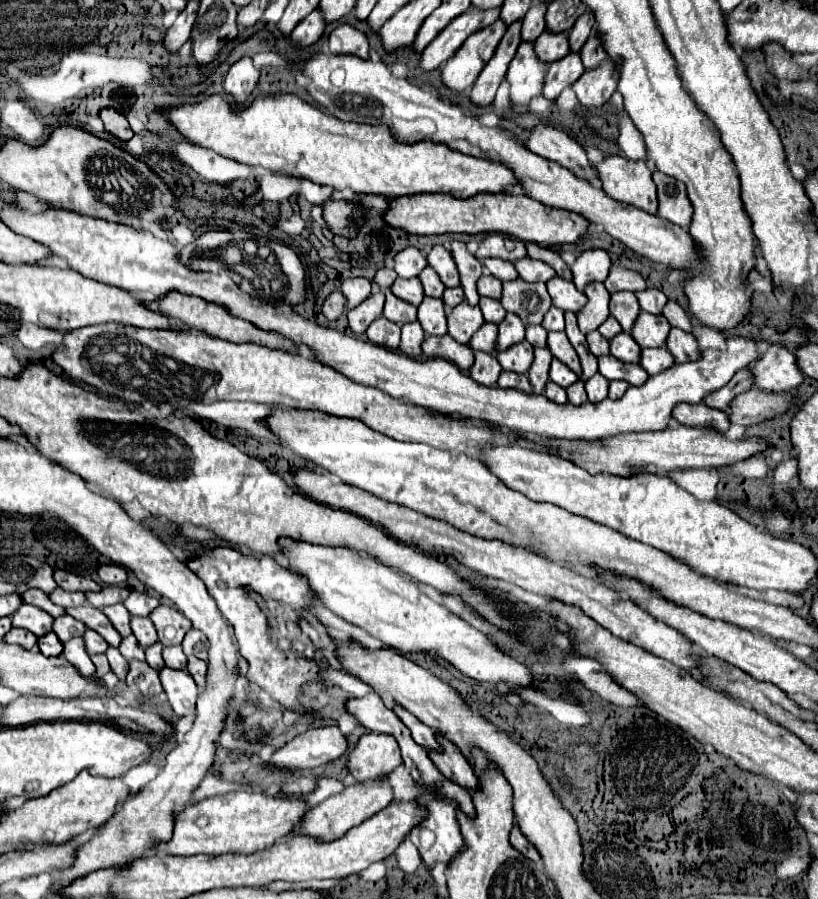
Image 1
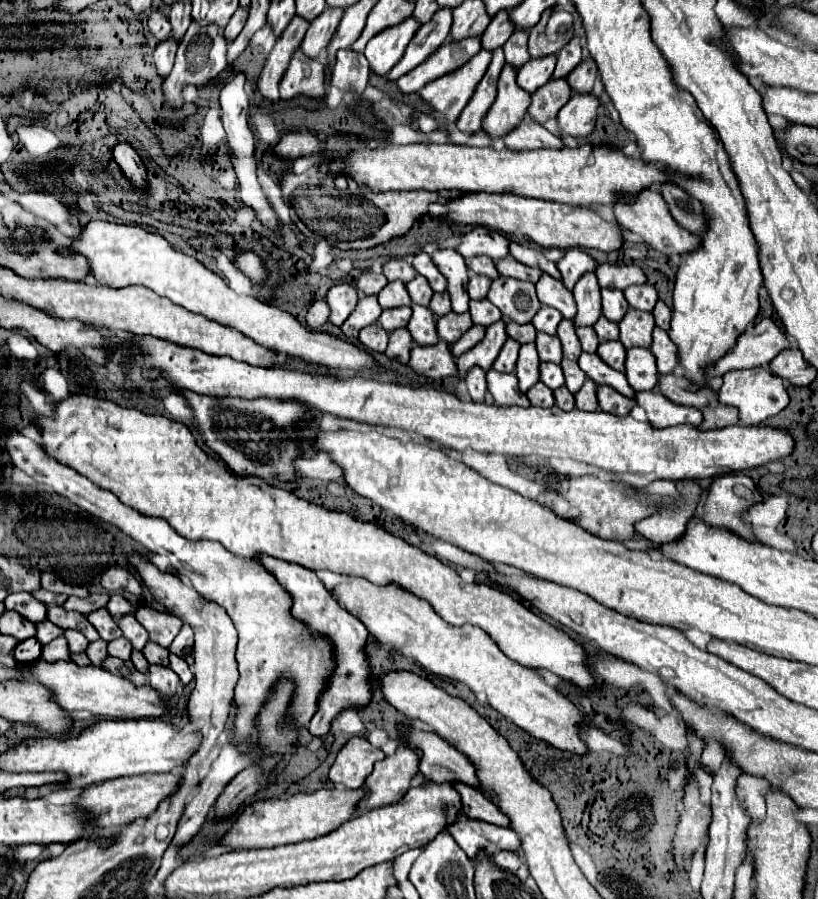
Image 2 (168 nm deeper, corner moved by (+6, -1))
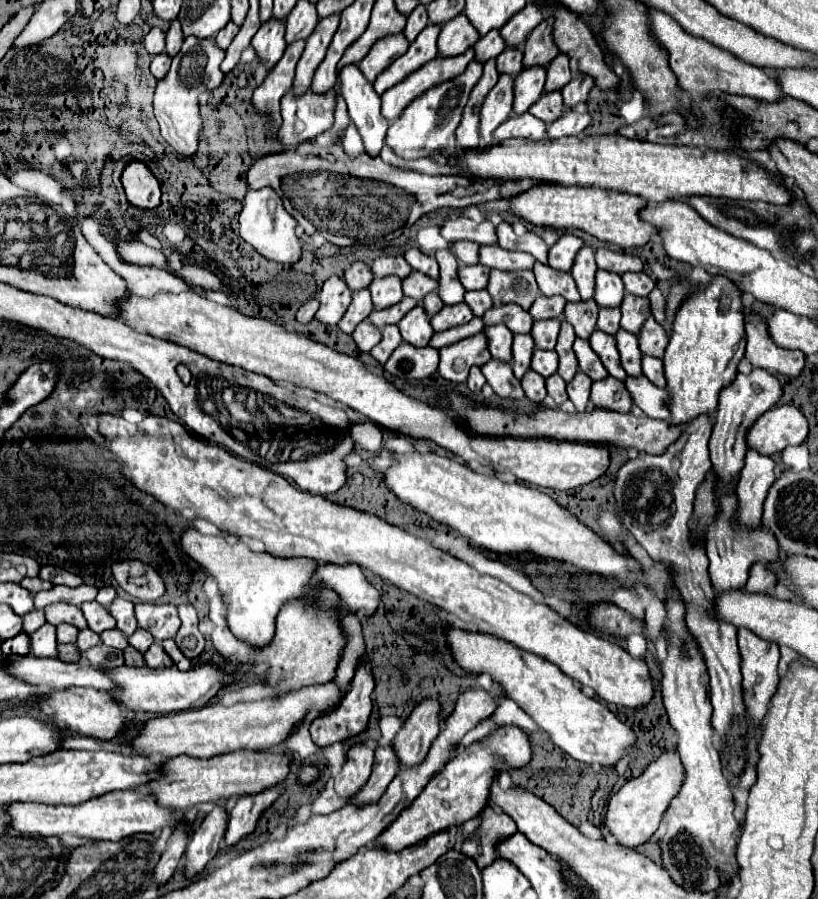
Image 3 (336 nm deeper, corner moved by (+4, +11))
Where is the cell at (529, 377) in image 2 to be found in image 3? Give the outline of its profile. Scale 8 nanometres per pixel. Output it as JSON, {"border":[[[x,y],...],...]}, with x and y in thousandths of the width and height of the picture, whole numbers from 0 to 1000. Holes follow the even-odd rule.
{"border":[[[628,373],[628,384],[626,384],[626,410],[633,422],[641,419],[641,415],[648,410],[653,393],[653,377],[650,373]]]}

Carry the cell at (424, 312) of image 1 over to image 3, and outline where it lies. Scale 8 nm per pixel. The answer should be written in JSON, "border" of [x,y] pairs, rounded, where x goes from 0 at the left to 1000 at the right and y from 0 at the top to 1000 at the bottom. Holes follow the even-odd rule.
{"border":[[[513,337],[494,350],[494,355],[487,359],[491,377],[509,386],[521,386],[531,373],[531,366],[526,362],[526,350],[513,341]]]}

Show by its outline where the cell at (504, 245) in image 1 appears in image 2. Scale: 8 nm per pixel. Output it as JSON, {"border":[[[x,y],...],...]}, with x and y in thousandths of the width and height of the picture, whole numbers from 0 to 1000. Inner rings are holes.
{"border":[[[579,253],[577,257],[565,261],[565,268],[557,275],[557,279],[567,288],[575,288],[582,284],[614,288],[621,284],[621,266],[614,259],[601,257],[597,253]]]}

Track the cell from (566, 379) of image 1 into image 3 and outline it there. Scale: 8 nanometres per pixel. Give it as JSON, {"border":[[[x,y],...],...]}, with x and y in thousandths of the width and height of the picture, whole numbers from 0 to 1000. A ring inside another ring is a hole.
{"border":[[[655,388],[650,395],[650,410],[655,415],[660,415],[663,419],[672,419],[682,413],[682,399],[680,399],[680,390],[663,390]]]}

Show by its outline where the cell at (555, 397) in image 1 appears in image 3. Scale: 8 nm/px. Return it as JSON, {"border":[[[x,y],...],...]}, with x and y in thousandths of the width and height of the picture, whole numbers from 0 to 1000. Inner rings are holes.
{"border":[[[645,413],[638,419],[638,430],[643,435],[643,442],[650,444],[653,448],[663,448],[667,442],[667,430],[665,430],[667,422],[663,417],[658,417],[655,413]]]}

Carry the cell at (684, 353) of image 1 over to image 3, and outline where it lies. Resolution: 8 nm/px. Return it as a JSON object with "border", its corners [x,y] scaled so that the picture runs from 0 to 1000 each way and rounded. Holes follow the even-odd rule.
{"border":[[[792,355],[780,373],[782,377],[782,388],[787,390],[787,395],[797,395],[797,397],[812,397],[814,384],[819,373],[814,370],[814,366],[802,357],[802,355]]]}

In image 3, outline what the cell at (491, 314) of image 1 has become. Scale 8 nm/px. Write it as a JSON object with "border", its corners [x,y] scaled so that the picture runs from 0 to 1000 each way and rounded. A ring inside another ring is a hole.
{"border":[[[587,321],[587,324],[572,324],[567,335],[575,339],[577,348],[582,353],[589,353],[597,344],[601,344],[601,330],[597,328],[594,321]]]}

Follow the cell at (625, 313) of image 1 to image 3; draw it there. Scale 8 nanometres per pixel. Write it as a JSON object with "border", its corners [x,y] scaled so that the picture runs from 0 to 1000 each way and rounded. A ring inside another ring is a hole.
{"border":[[[746,301],[729,304],[729,324],[726,335],[733,341],[758,341],[763,333],[763,315],[758,306],[748,306]]]}

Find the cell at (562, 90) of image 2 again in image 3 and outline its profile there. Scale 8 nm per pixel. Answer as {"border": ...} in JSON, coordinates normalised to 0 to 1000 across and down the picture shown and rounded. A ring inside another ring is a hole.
{"border":[[[665,101],[660,106],[660,110],[645,121],[653,130],[663,132],[665,137],[675,137],[680,135],[687,123],[689,123],[689,110],[685,106],[685,101]]]}

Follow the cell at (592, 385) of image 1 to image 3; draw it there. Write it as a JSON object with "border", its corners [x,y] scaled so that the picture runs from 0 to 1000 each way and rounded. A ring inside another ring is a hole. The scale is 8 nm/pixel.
{"border":[[[707,413],[704,419],[694,426],[694,442],[702,448],[704,457],[714,457],[714,453],[719,451],[721,430],[724,430],[724,422],[719,422],[719,417],[714,417],[711,413]]]}

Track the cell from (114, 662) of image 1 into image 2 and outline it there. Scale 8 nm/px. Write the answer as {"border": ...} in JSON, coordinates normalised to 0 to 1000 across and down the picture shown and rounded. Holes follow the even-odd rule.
{"border":[[[120,711],[120,713],[110,715],[108,722],[105,722],[105,729],[108,729],[108,733],[110,733],[115,740],[125,740],[125,733],[132,729],[132,724],[130,724],[130,713]]]}

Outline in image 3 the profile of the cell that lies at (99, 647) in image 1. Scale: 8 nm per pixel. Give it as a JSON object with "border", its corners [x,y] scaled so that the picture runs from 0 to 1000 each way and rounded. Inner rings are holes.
{"border":[[[76,693],[76,695],[68,697],[71,715],[90,715],[93,713],[93,706],[95,706],[95,700],[88,697],[86,693]]]}

